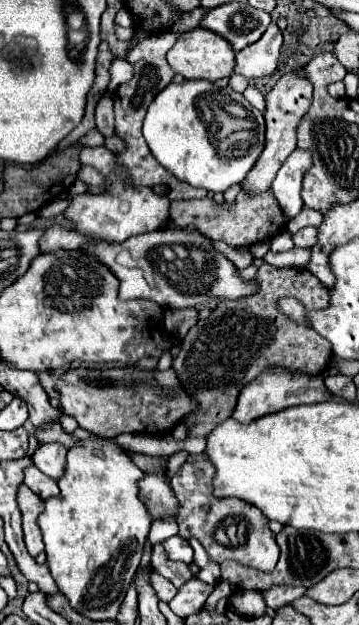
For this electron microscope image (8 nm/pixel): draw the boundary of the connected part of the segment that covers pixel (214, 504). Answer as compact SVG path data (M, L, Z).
M193 461L181 465L171 477L171 487L179 499L179 535L185 539L195 537L215 563L233 559L245 567L271 573L279 559L279 547L275 543L275 535L267 527L267 517L257 507L241 499L215 499L211 487L213 473L215 469L209 461Z

